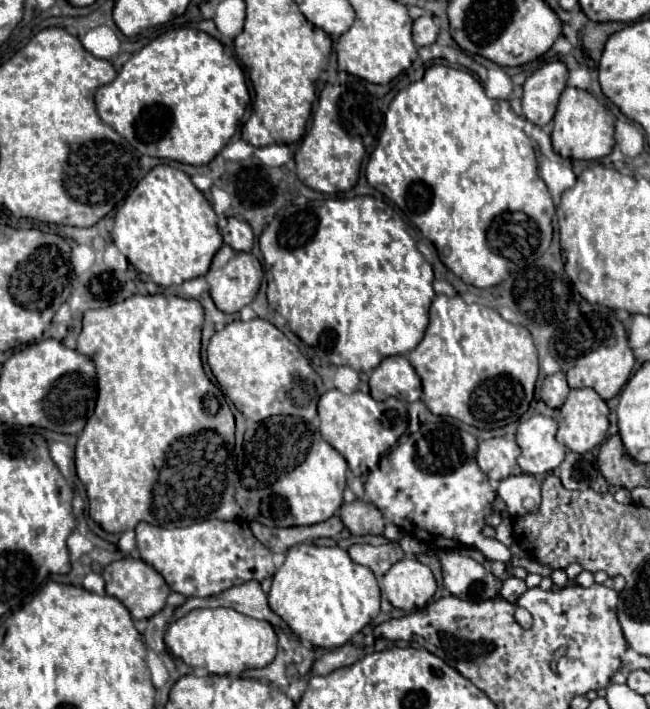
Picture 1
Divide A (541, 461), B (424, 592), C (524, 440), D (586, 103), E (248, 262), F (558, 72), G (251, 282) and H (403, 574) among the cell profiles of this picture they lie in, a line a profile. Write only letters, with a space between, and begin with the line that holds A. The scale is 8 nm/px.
A C
B H
D
E G
F

